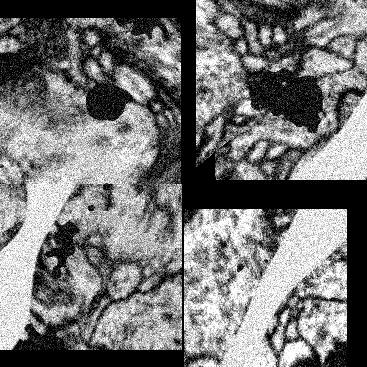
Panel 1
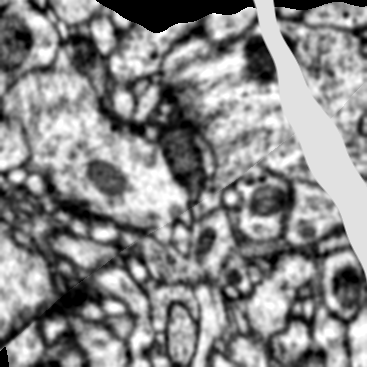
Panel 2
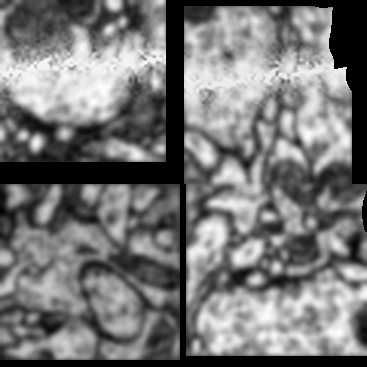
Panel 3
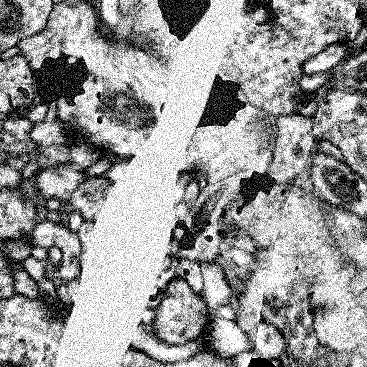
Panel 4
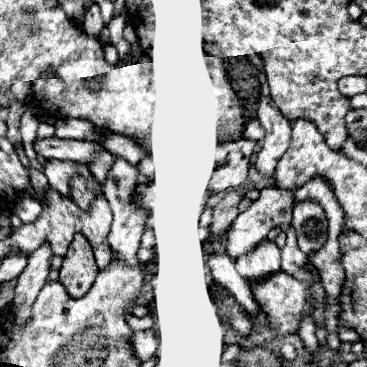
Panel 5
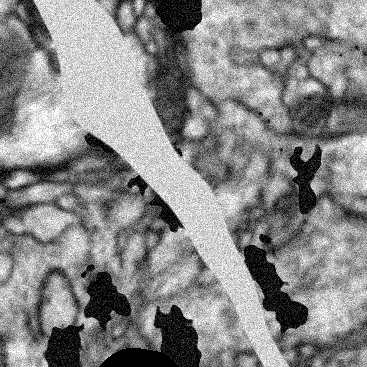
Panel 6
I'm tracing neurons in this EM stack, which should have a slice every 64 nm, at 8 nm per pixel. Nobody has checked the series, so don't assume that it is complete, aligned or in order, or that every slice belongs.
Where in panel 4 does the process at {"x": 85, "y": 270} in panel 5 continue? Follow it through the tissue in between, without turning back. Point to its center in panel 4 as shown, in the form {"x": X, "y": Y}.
{"x": 181, "y": 314}

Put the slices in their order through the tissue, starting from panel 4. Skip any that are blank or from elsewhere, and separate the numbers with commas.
4, 2, 5, 6, 1, 3

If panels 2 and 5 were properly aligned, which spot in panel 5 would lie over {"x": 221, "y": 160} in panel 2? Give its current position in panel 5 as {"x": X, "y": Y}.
{"x": 280, "y": 79}

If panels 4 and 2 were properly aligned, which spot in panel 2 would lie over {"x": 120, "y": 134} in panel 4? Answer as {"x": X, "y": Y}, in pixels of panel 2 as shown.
{"x": 106, "y": 198}

